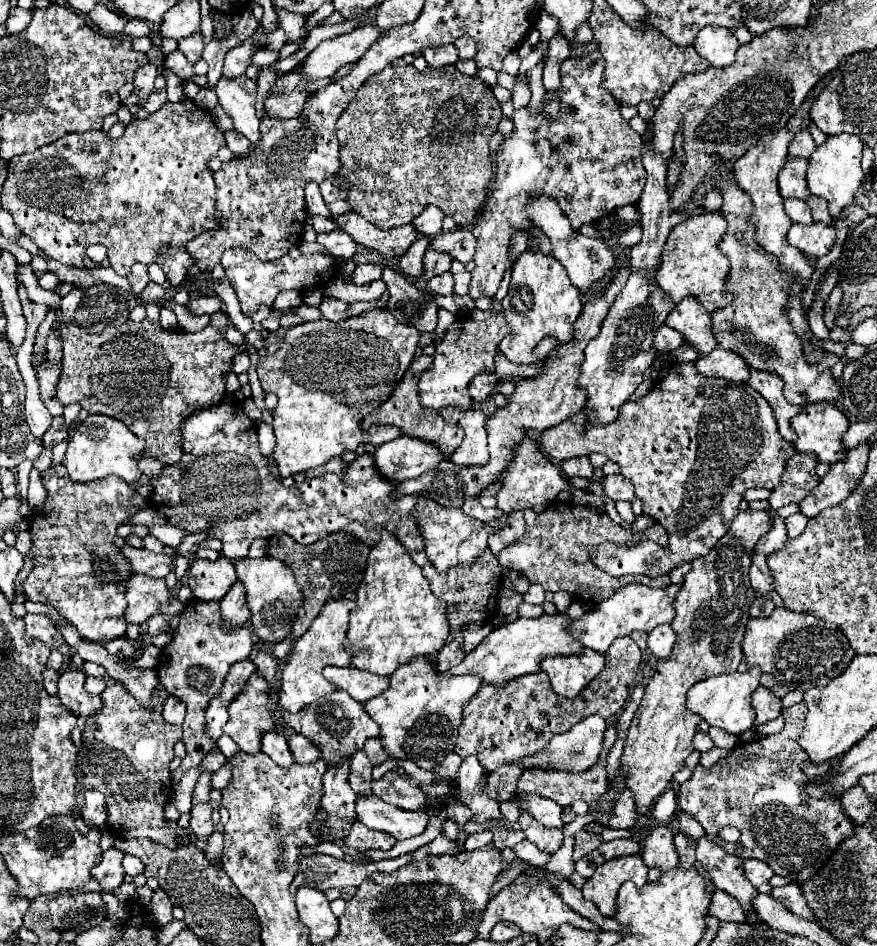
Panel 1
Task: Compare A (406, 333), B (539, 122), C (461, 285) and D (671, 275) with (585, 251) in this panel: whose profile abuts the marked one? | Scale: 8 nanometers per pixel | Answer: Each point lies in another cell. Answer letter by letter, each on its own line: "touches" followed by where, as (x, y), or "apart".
A: apart
B: touches (556, 202)
C: apart
D: apart

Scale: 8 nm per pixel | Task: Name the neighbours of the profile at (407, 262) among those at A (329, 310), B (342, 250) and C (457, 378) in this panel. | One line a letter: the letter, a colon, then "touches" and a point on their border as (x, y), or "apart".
A: apart
B: apart
C: apart

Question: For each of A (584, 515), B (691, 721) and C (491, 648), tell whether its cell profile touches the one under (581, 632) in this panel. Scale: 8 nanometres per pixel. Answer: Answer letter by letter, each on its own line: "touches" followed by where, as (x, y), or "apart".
A: touches (628, 584)
B: touches (673, 603)
C: touches (575, 635)

